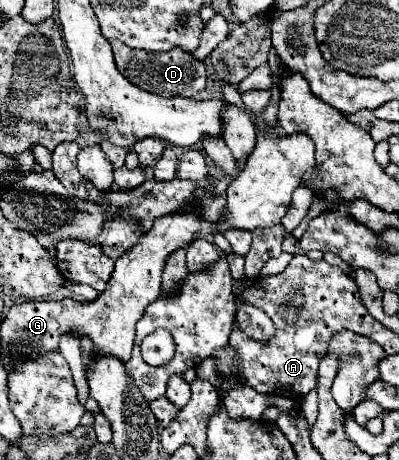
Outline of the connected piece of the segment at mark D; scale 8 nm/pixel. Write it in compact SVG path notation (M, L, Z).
M111 41L115 65L123 77L127 77L133 85L137 85L143 91L159 93L159 95L183 95L193 97L195 93L203 91L207 87L207 75L201 61L195 61L189 53L175 53L175 49L165 53L153 53L153 51L141 51L131 49L125 43Z

